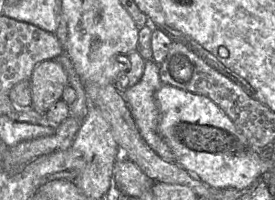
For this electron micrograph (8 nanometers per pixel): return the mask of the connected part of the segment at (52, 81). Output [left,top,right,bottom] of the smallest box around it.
[30,59,68,114]

